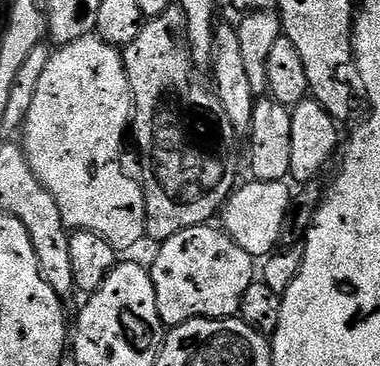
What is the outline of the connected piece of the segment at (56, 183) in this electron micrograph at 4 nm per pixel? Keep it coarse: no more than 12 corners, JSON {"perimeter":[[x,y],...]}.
{"perimeter":[[53,49],[22,145],[69,231],[146,238],[123,53]]}

